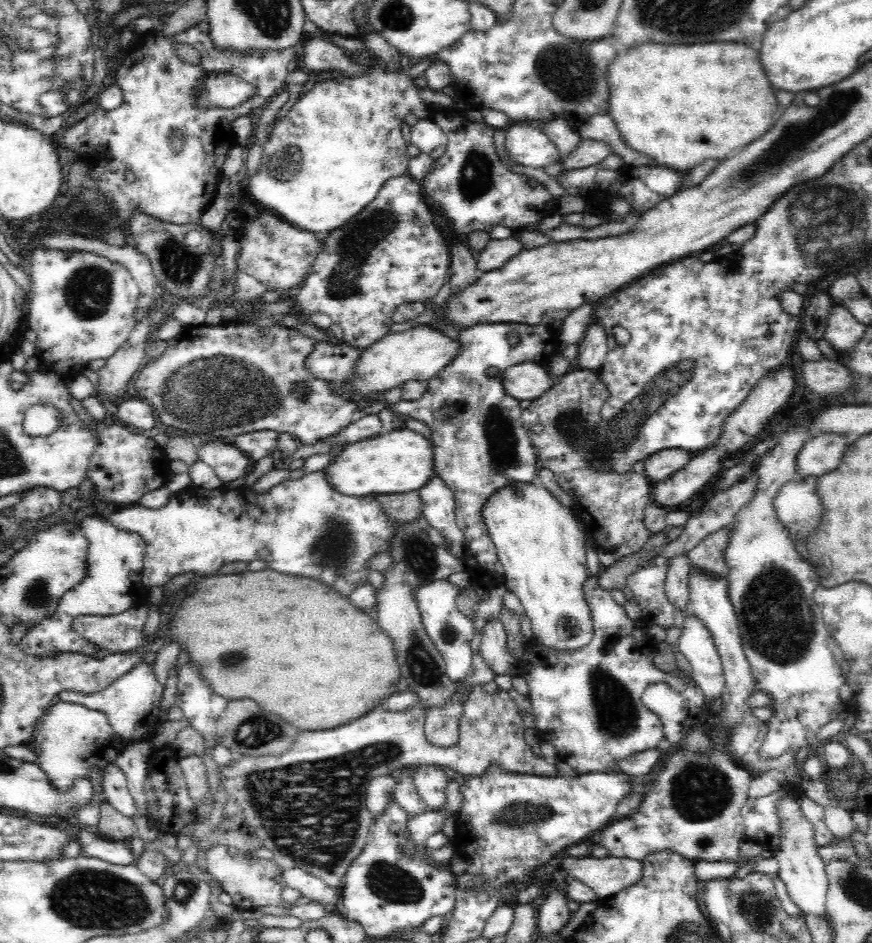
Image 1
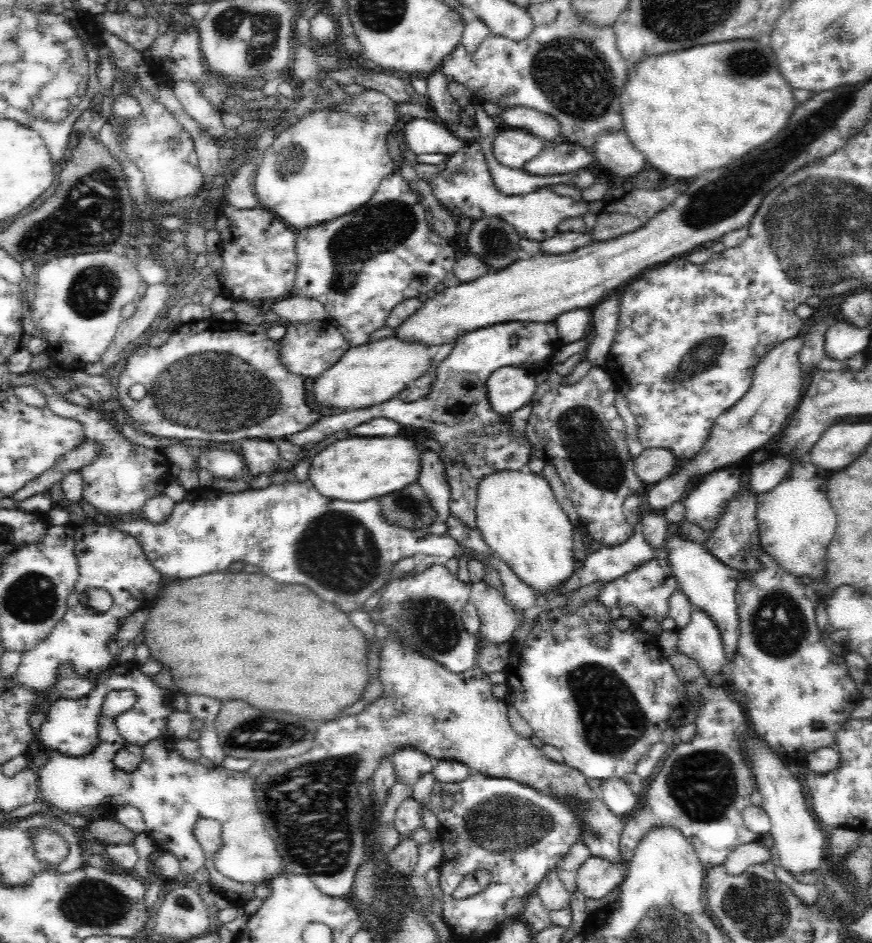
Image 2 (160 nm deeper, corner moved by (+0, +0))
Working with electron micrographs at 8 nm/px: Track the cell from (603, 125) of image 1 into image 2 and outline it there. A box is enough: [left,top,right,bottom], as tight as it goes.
[593,131,648,179]

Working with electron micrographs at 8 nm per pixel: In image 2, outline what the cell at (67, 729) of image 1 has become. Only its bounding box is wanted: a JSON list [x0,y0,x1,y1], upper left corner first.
[35,690,288,888]

